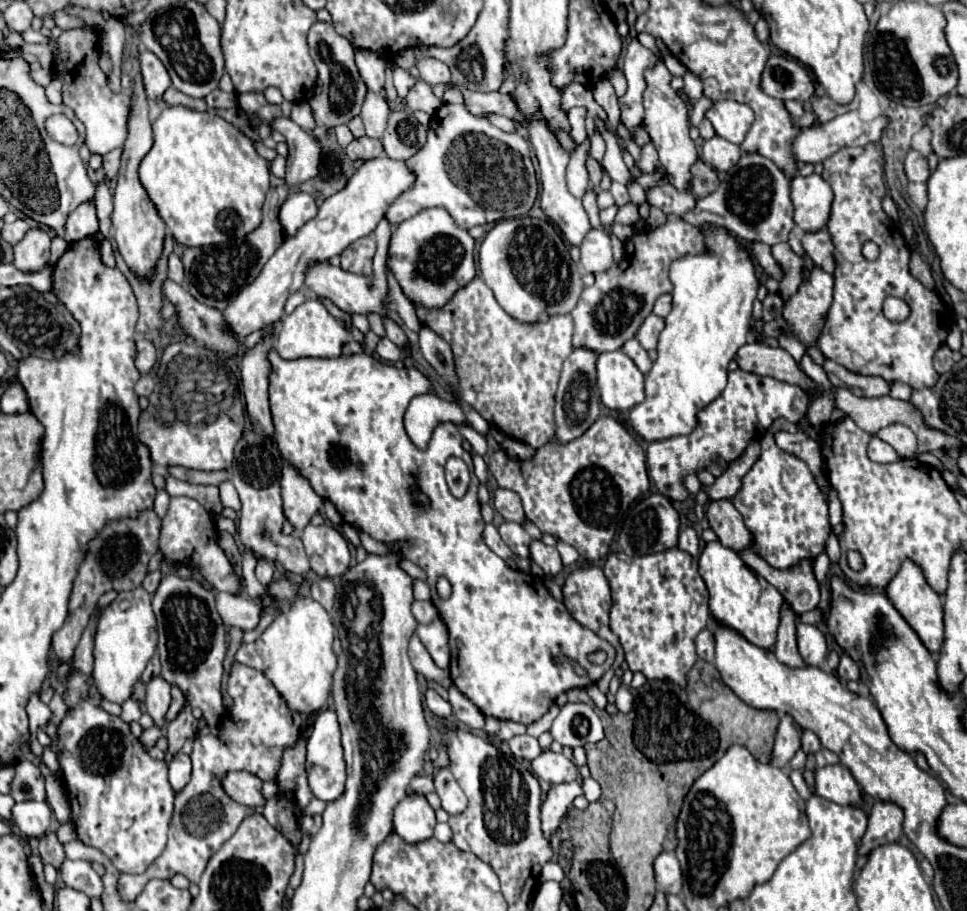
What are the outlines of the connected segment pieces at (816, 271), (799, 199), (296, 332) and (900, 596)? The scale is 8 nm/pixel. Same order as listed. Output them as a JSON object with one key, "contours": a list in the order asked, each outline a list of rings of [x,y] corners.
{"contours":[[[[812,268],[810,278],[806,282],[802,282],[800,288],[798,288],[798,292],[784,304],[784,318],[792,326],[794,336],[802,344],[806,344],[808,354],[812,356],[812,360],[816,364],[822,364],[822,360],[824,360],[822,352],[816,346],[816,338],[818,338],[818,334],[820,334],[822,326],[824,326],[824,316],[826,316],[826,312],[828,312],[828,308],[832,304],[832,290],[834,290],[834,278],[832,278],[832,274],[824,272],[822,268]]],[[[818,174],[796,176],[790,182],[790,194],[794,202],[794,220],[804,232],[818,232],[830,218],[832,192],[830,184]]],[[[306,300],[302,306],[298,306],[292,314],[288,314],[282,320],[274,348],[286,360],[304,358],[304,356],[334,358],[334,356],[342,354],[344,342],[348,342],[346,328],[322,306],[320,300]]],[[[906,560],[900,568],[900,572],[894,576],[894,580],[886,588],[886,596],[894,604],[894,608],[902,614],[902,618],[912,626],[912,630],[920,636],[922,644],[932,652],[940,652],[944,642],[944,624],[942,624],[942,600],[940,596],[926,584],[922,570],[912,562]]]]}

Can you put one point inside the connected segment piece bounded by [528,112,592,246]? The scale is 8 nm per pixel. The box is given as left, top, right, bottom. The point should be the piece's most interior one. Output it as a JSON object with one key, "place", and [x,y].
{"place":[557,203]}

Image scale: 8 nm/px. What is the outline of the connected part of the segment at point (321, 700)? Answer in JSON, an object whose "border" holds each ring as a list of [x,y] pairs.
{"border":[[[298,598],[290,604],[290,610],[278,614],[254,642],[262,660],[260,670],[272,680],[286,706],[302,716],[318,714],[326,704],[326,694],[330,694],[332,674],[336,670],[332,640],[334,624],[328,612],[312,598]]]}

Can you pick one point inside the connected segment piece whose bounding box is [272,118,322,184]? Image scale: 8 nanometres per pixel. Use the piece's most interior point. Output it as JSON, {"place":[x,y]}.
{"place":[304,151]}

